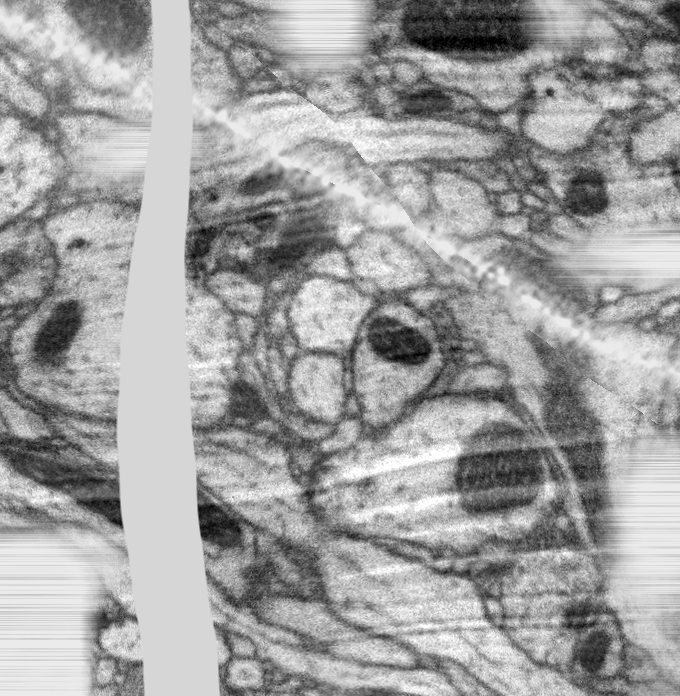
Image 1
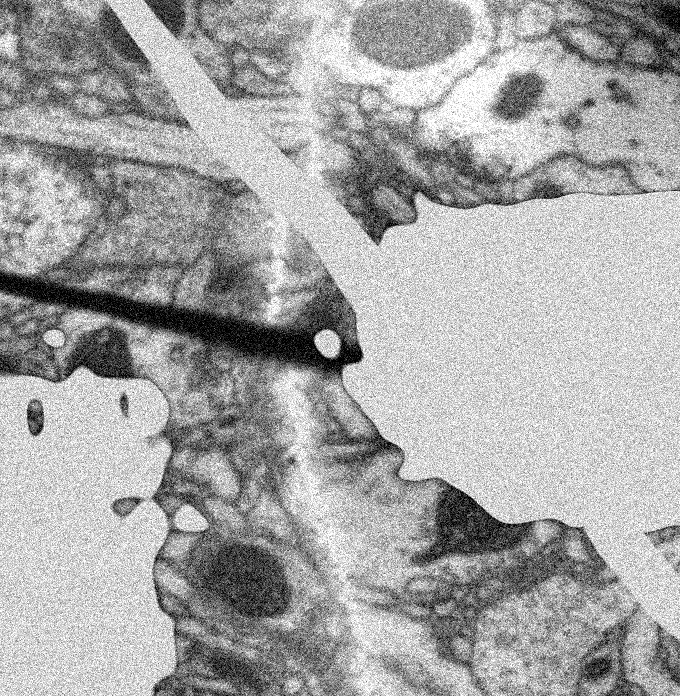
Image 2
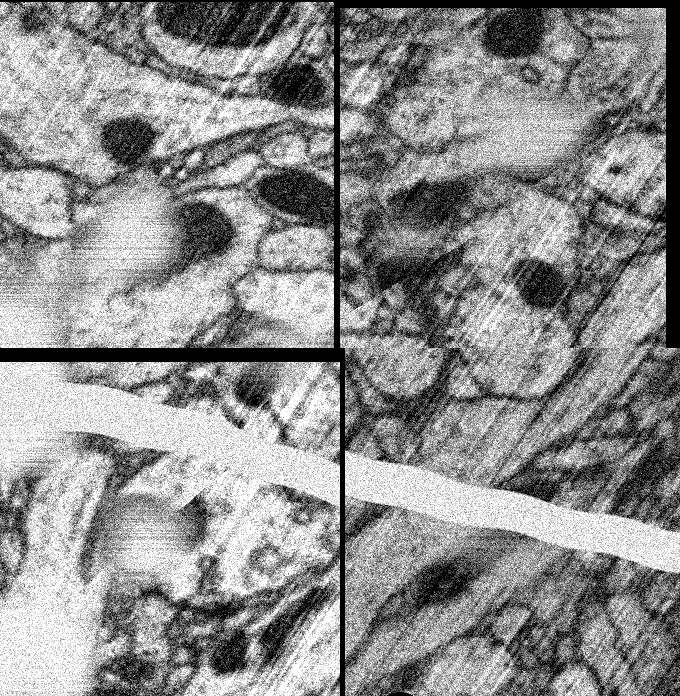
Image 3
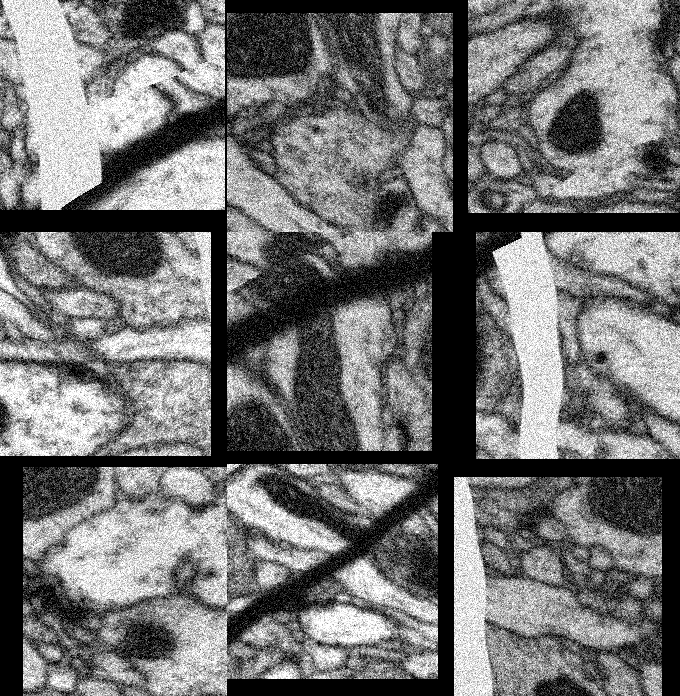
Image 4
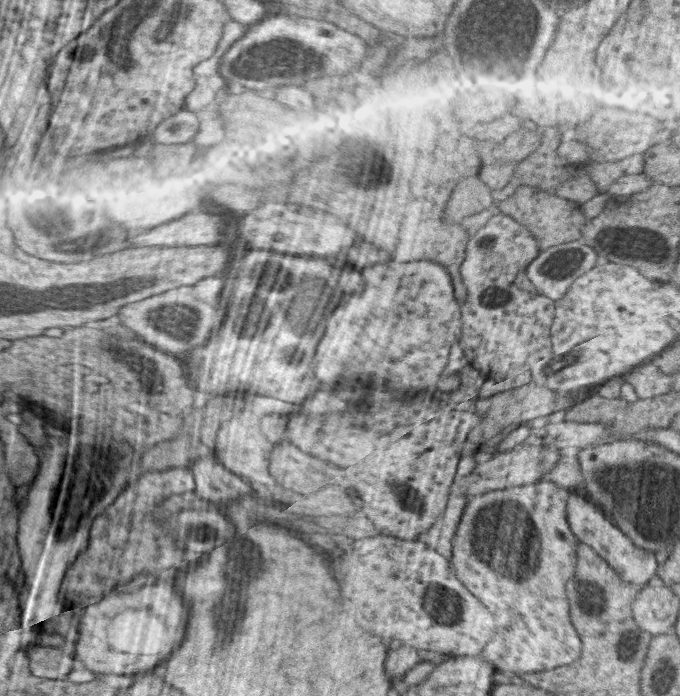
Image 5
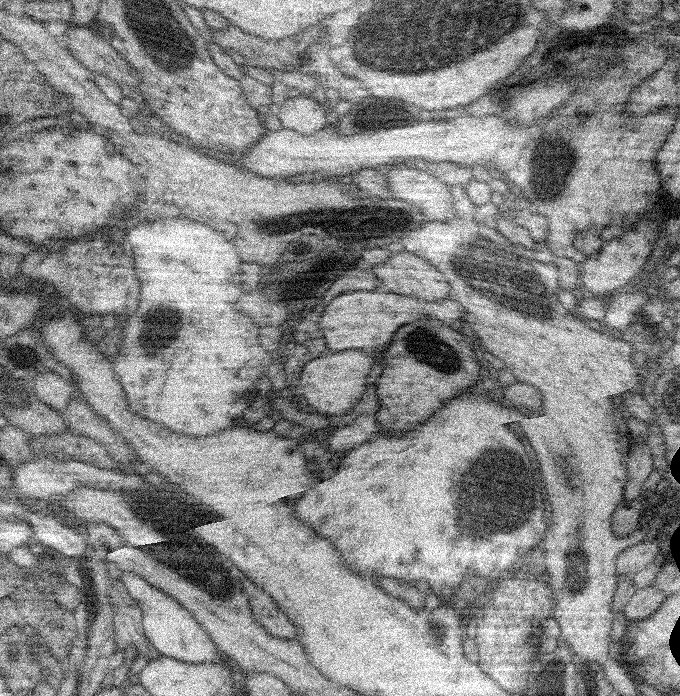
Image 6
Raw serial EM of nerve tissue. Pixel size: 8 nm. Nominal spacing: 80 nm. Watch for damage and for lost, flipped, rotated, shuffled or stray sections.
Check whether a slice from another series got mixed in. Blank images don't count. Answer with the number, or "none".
5

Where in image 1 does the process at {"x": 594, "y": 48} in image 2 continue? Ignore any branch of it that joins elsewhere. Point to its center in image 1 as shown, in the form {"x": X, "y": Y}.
{"x": 603, "y": 44}

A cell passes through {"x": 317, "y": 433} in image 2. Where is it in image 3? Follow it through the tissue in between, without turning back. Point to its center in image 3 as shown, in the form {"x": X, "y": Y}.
{"x": 401, "y": 362}

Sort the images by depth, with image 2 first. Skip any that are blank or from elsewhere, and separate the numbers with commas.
2, 4, 1, 6, 3

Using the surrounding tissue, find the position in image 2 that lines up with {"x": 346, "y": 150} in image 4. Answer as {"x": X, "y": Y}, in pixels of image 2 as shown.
{"x": 555, "y": 627}

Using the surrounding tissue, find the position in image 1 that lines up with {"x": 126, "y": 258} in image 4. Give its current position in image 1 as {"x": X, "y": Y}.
{"x": 117, "y": 27}

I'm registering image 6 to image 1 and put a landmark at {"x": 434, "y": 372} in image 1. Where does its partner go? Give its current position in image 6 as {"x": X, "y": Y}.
{"x": 465, "y": 381}

